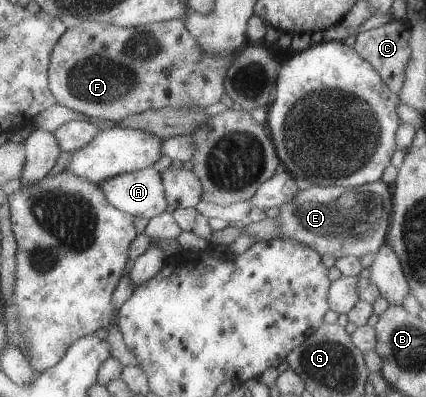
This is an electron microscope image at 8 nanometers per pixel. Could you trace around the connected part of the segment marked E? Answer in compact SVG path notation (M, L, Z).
M380 179L355 187L312 185L278 207L277 235L281 239L295 239L321 256L331 255L335 260L345 256L360 258L374 254L386 243L391 204L390 186Z

